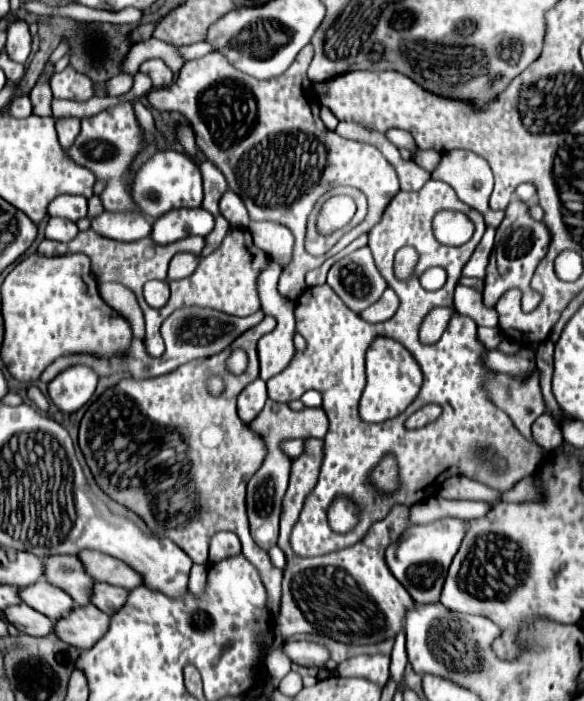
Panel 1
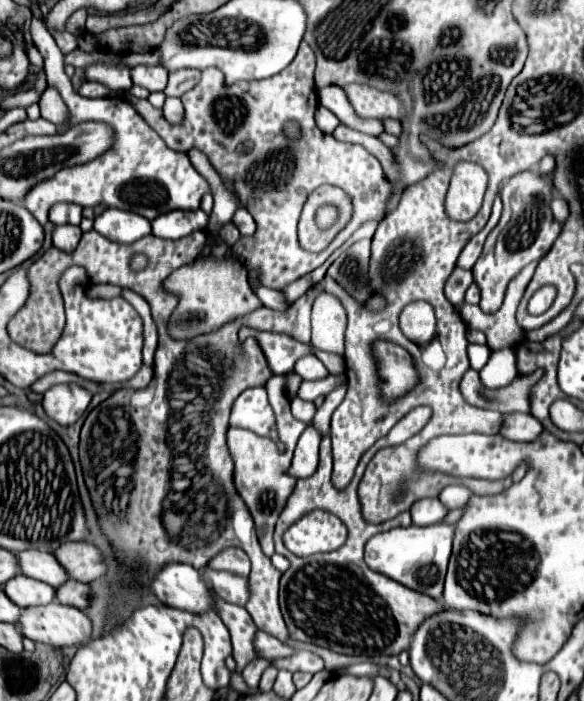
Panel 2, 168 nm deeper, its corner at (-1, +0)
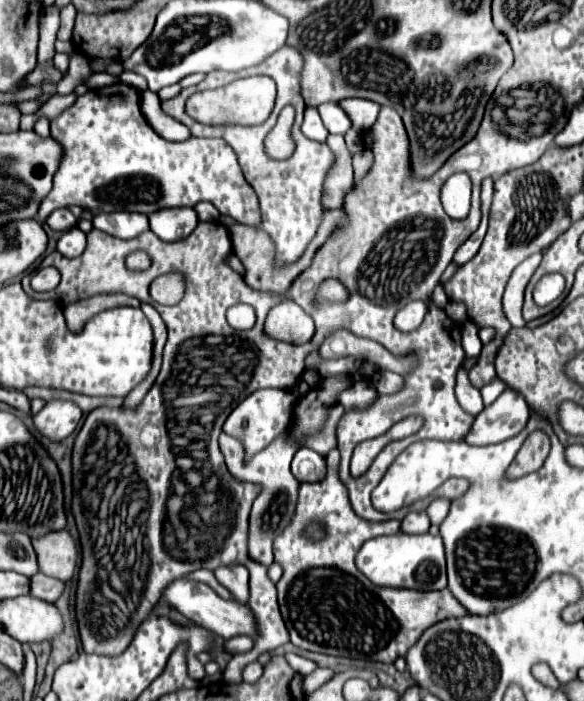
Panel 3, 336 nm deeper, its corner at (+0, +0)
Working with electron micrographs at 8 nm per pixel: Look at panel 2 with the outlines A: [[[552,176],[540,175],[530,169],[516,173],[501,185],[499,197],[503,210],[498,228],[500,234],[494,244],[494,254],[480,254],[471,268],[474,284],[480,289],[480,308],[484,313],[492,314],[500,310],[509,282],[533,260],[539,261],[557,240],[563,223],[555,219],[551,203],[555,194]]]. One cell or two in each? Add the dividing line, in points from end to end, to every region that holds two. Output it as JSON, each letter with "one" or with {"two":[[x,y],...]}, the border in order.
{"A":"one"}

